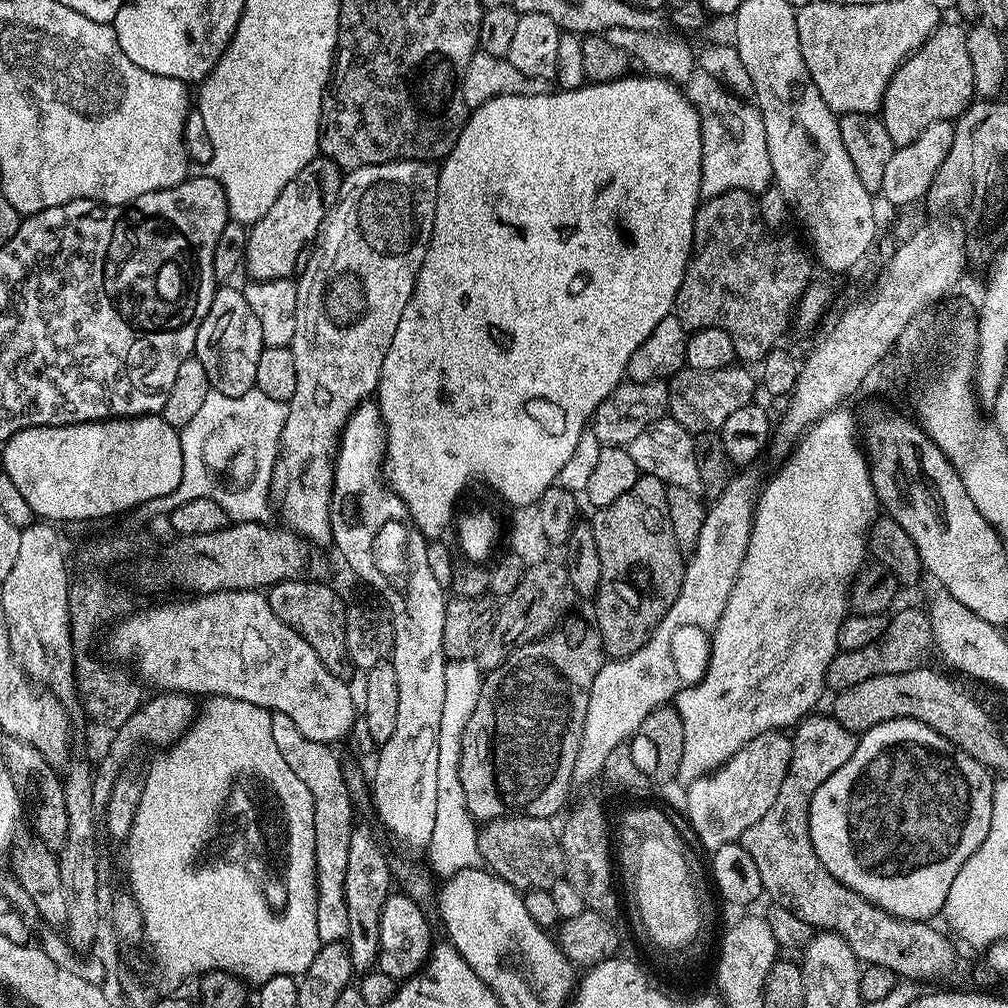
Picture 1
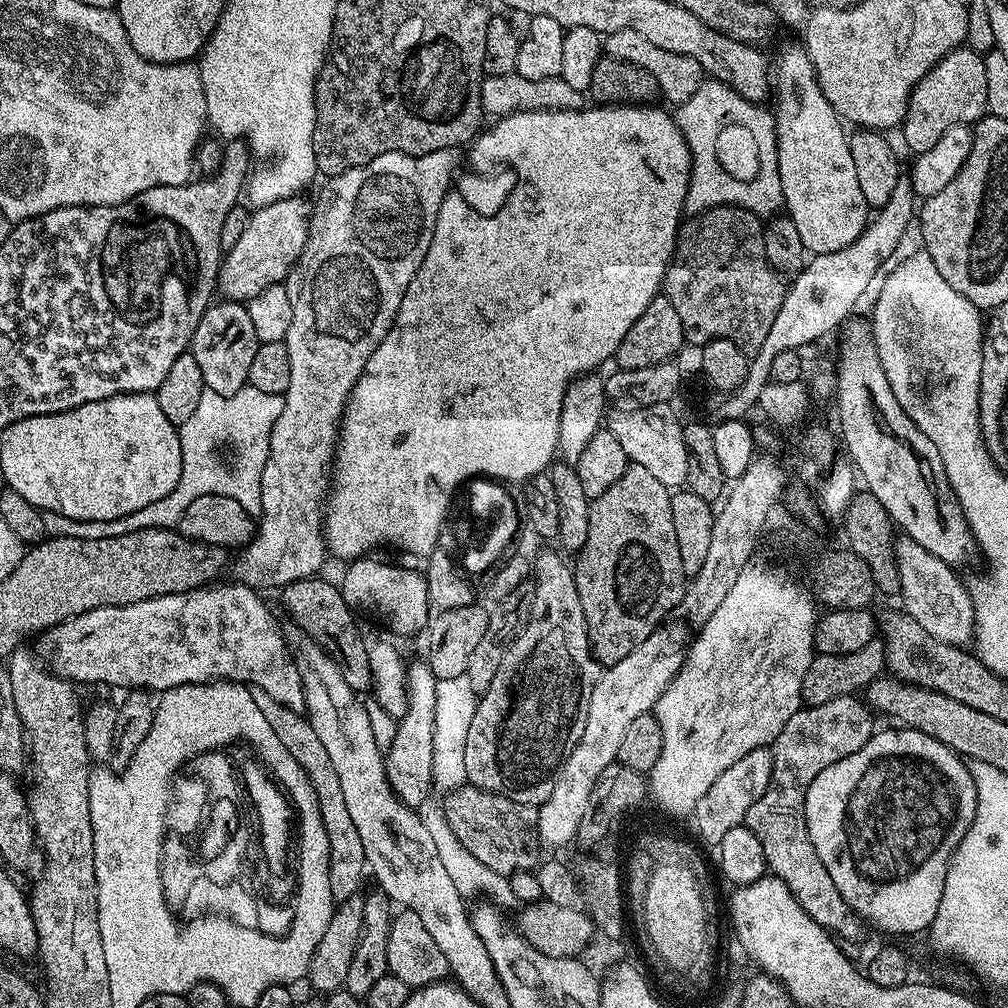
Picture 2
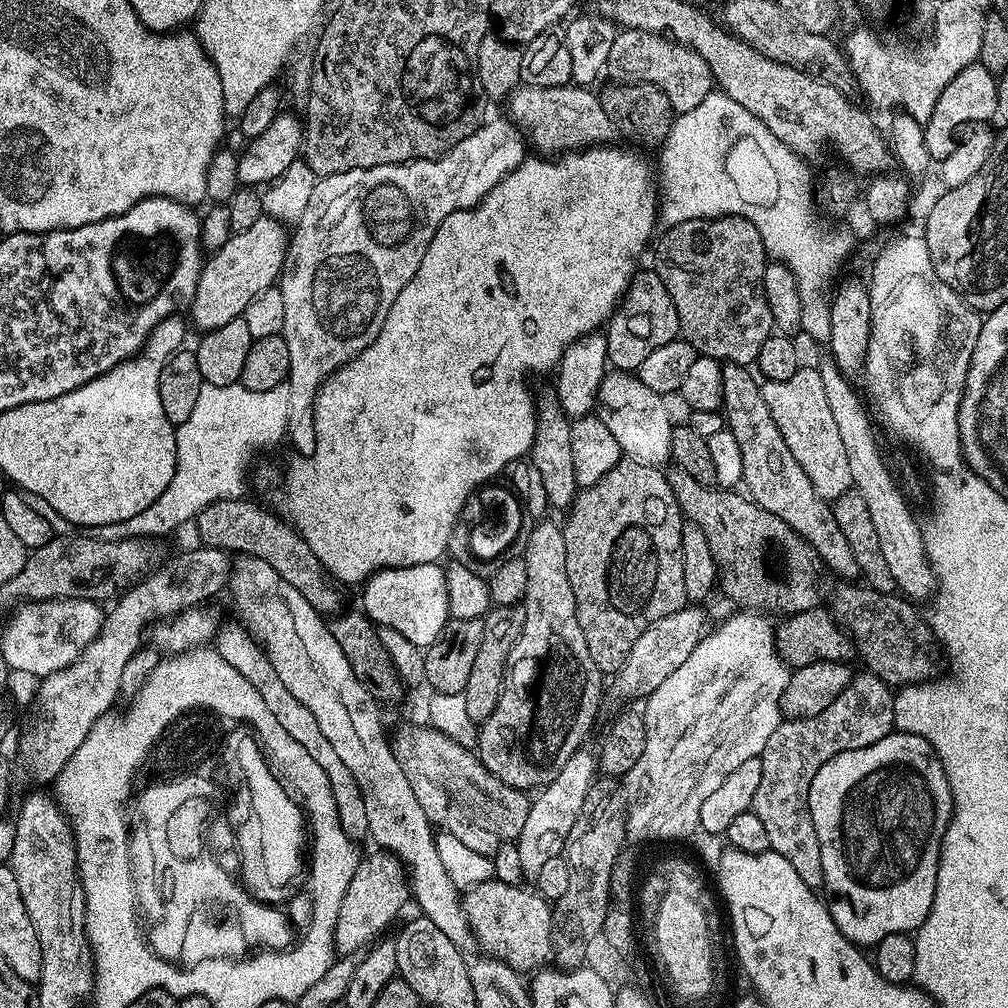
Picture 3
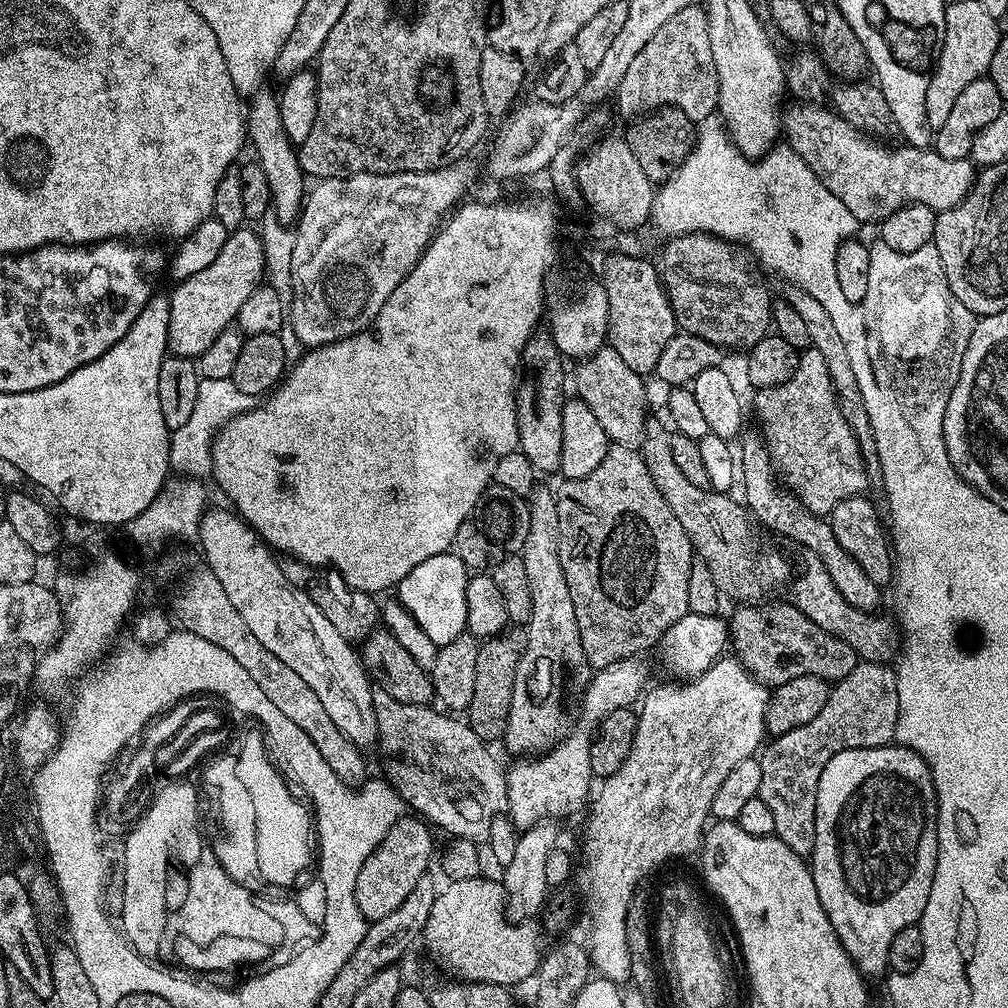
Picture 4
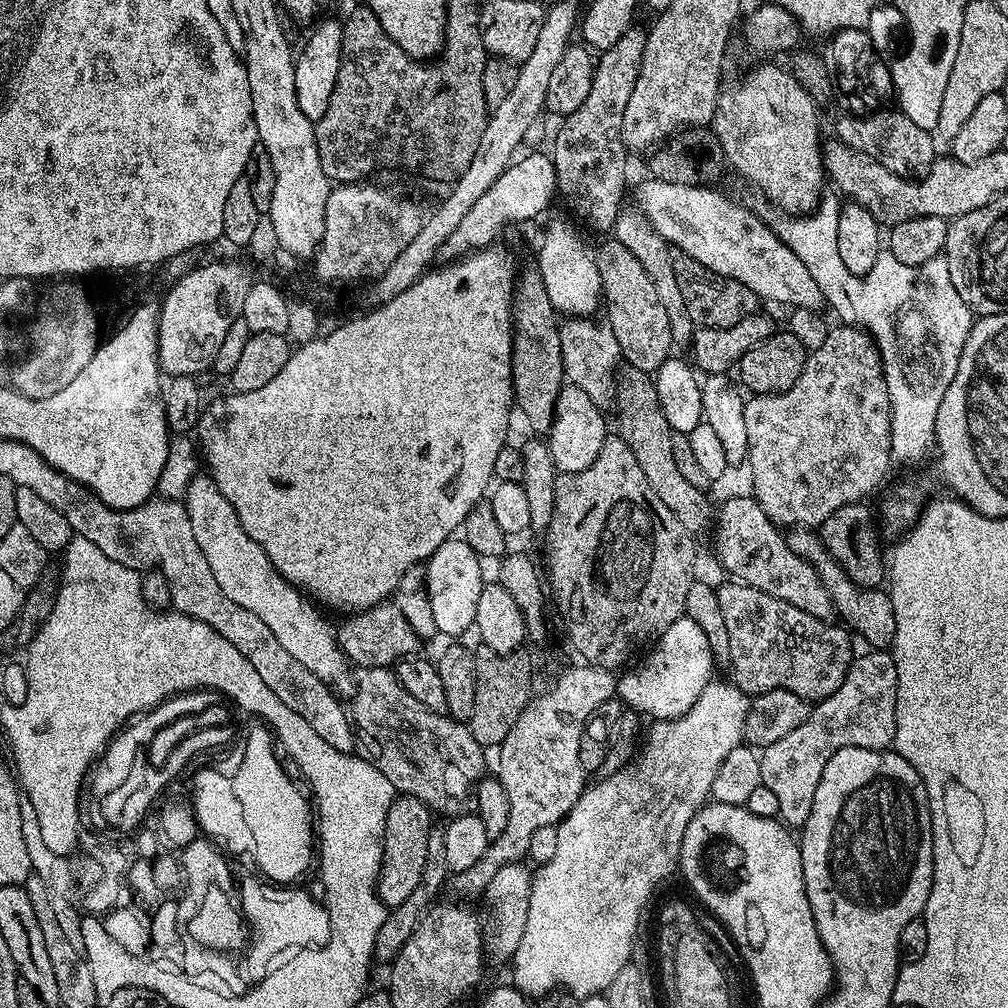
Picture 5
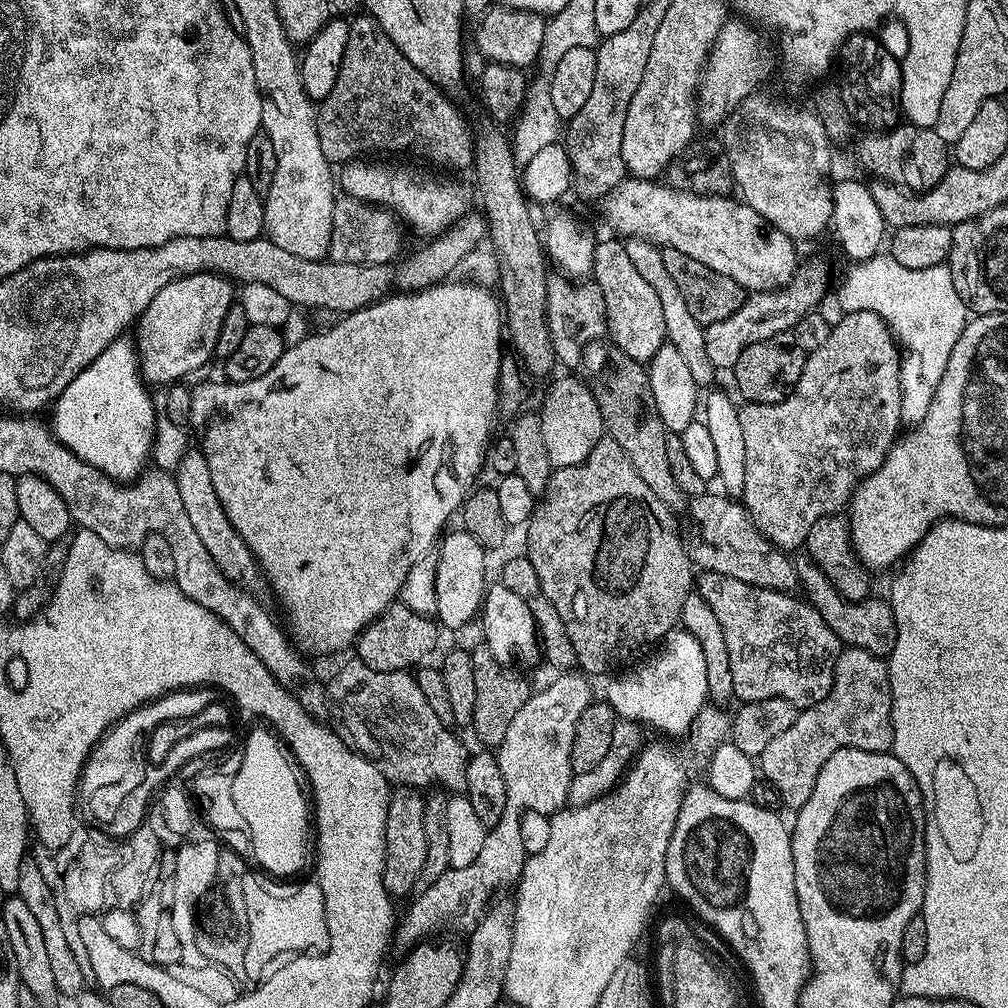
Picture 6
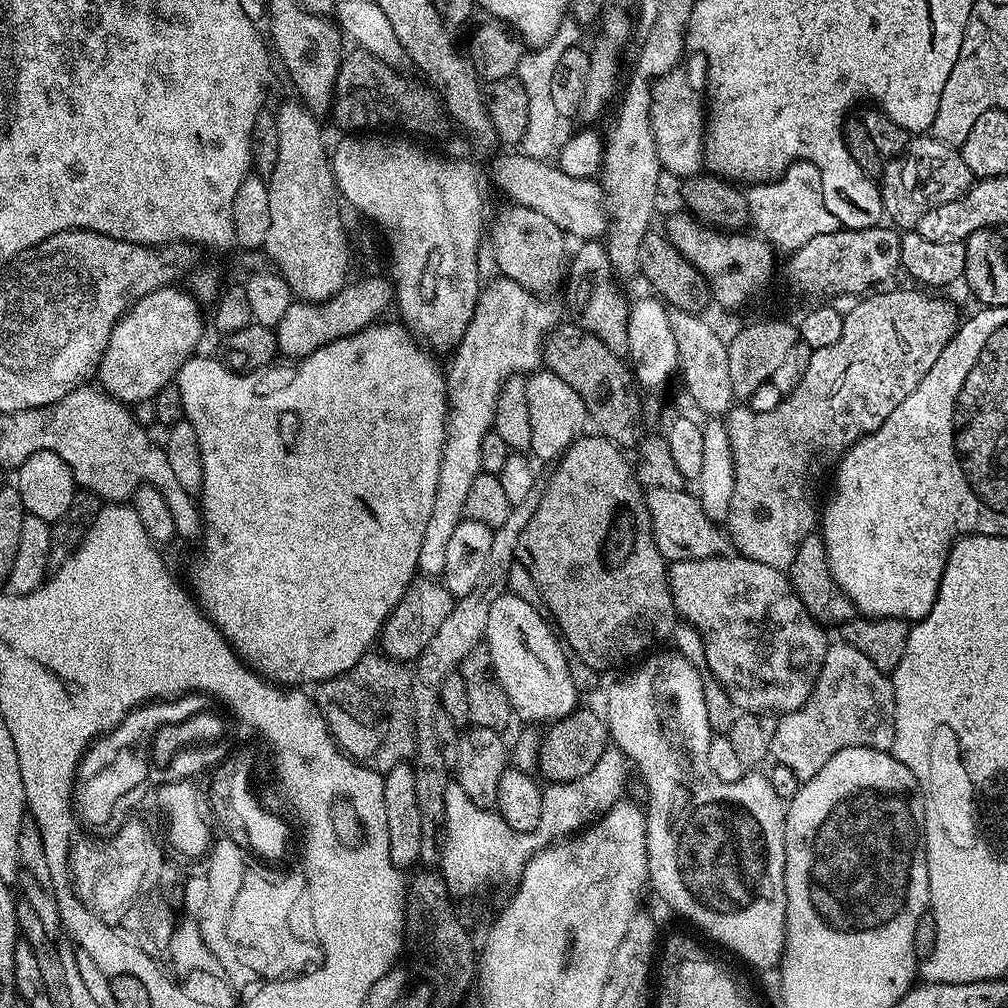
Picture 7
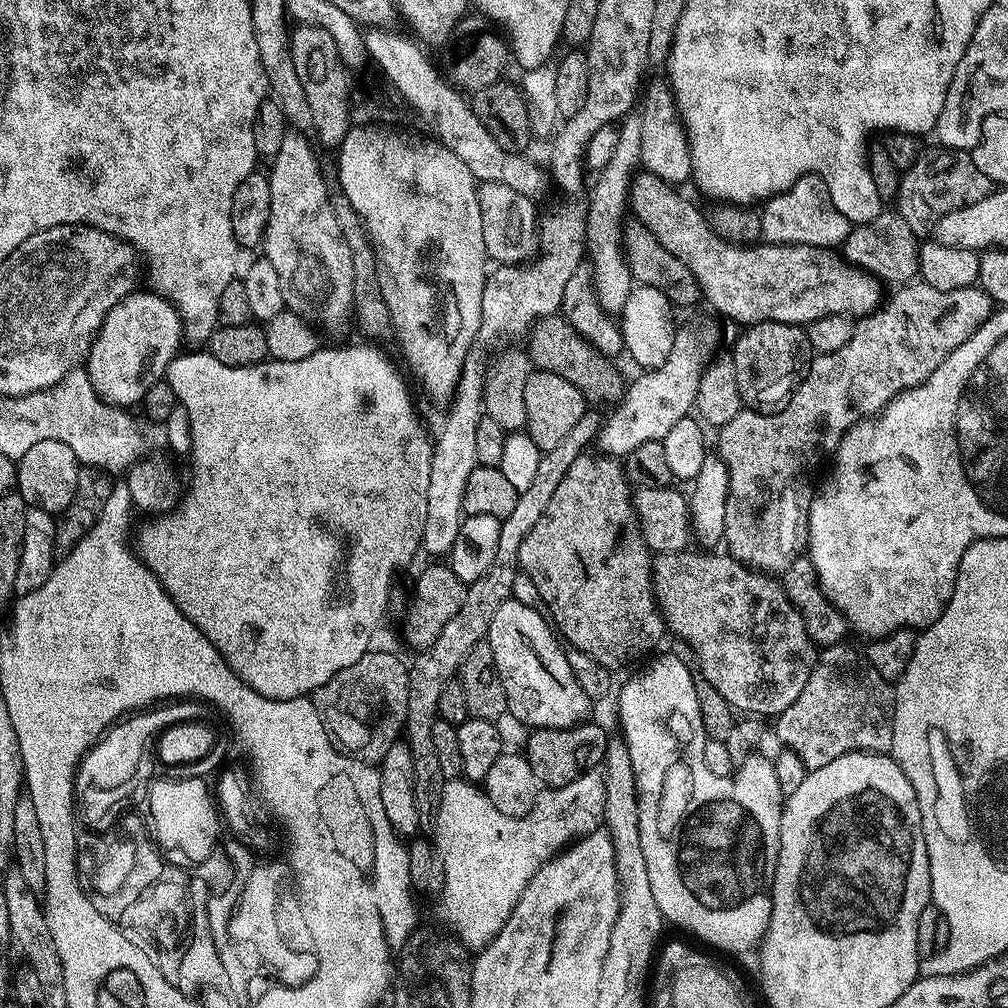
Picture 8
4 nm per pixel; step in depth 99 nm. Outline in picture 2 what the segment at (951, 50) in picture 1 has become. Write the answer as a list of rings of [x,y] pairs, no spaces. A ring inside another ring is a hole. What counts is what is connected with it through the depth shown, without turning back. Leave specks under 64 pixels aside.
[[[969,46],[955,48],[947,52],[916,84],[902,121],[904,144],[912,154],[930,150],[930,146],[934,146],[934,142],[938,142],[938,138],[950,130],[950,126],[975,125],[985,115],[986,106],[984,56]]]

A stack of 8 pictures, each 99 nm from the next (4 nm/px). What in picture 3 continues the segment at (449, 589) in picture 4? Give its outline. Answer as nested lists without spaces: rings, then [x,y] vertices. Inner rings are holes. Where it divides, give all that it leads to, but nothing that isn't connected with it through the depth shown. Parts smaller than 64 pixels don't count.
[[[439,563],[419,564],[409,568],[384,568],[369,576],[362,585],[364,605],[362,611],[380,628],[398,630],[406,634],[414,646],[427,650],[438,639],[440,631],[448,625],[448,595],[446,574]]]

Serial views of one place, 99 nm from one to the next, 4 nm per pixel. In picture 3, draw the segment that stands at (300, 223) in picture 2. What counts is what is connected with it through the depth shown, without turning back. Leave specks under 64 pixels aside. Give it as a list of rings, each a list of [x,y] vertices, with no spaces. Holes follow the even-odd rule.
[[[265,214],[250,226],[250,230],[233,232],[222,247],[205,259],[204,269],[198,278],[198,290],[194,290],[190,305],[191,323],[196,323],[201,333],[226,326],[226,322],[234,322],[234,318],[243,316],[254,294],[262,294],[262,290],[279,281],[290,243],[289,229],[284,228],[287,227],[281,221]]]

